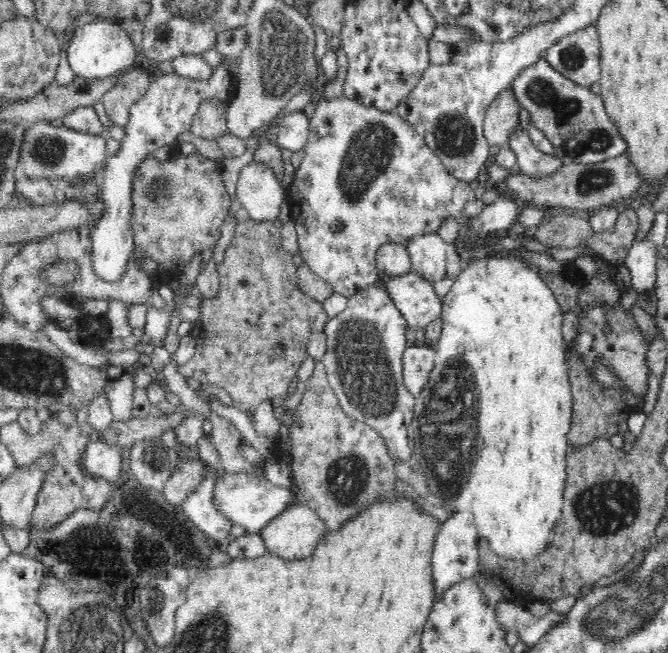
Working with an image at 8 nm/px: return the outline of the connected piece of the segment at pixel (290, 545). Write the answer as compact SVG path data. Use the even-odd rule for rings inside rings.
M295 495L292 496L292 502L288 502L288 506L284 506L284 510L280 510L280 514L276 514L274 518L268 520L268 524L260 530L259 534L269 553L280 558L296 559L312 555L314 547L317 546L316 542L320 542L320 536L327 529L324 521L306 502Z

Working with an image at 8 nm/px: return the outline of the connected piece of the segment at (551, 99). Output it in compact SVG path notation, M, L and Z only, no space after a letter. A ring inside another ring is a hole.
M544 56L518 74L511 87L519 106L530 113L529 124L544 133L563 164L591 165L627 152L627 141L607 115L603 97L579 84L568 88Z

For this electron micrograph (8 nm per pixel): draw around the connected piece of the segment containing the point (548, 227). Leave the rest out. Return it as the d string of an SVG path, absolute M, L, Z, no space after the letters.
M559 212L545 218L535 231L534 240L538 240L548 248L556 249L572 249L588 240L595 232L585 215L576 217Z

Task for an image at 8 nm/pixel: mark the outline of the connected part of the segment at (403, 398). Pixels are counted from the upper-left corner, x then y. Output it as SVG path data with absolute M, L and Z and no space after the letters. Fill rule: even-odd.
M366 286L347 299L344 311L329 317L328 323L323 327L326 338L325 352L321 361L324 363L327 379L338 398L341 409L368 426L378 429L384 437L392 459L398 458L405 463L413 459L412 449L409 447L409 437L415 398L402 382L402 352L406 348L407 321L396 307L392 292L386 286Z

